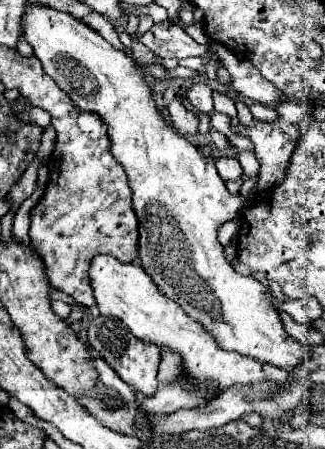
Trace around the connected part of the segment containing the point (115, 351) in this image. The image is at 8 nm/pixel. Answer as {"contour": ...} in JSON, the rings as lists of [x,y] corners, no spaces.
{"contour":[[[97,316],[91,320],[89,328],[87,328],[87,338],[89,344],[93,346],[93,350],[97,352],[97,356],[101,356],[103,360],[107,360],[107,364],[121,376],[123,382],[127,382],[135,392],[141,392],[145,396],[155,394],[157,390],[157,368],[159,368],[159,348],[151,342],[133,338],[129,328],[123,326],[123,322],[119,318],[111,318],[111,316]]]}

